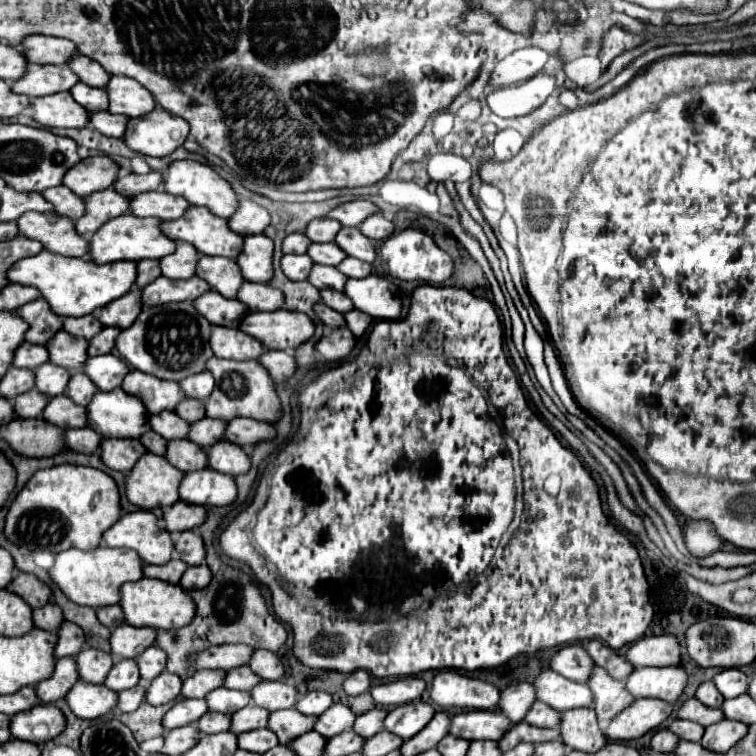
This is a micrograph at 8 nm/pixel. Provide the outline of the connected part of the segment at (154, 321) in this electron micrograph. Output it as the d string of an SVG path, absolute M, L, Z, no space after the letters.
M193 302L163 304L153 308L145 306L137 322L119 334L117 350L131 364L131 368L153 374L161 380L179 382L191 374L203 372L205 362L213 358L213 350L209 344L211 328L211 322L207 322L207 318L203 318L195 310Z

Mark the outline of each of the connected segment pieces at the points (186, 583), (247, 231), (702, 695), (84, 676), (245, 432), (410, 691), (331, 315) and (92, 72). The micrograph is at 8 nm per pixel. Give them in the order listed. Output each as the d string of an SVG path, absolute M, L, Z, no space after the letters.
M199 564L199 566L189 566L187 568L187 572L183 574L183 578L181 578L181 586L185 588L185 590L201 590L201 588L205 588L209 582L211 582L211 578L213 578L213 574L211 574L211 570L207 568L207 564Z
M241 200L241 210L237 210L237 214L229 220L231 230L243 236L261 234L269 224L271 224L269 212L253 200Z
M703 682L703 684L697 688L695 698L701 700L705 706L711 706L711 708L721 708L721 702L725 700L725 698L717 692L717 686L715 686L713 682Z
M87 648L87 650L79 652L75 656L75 660L77 660L81 680L87 680L91 684L103 684L109 670L113 668L111 654L107 654L103 650L95 650L95 648Z
M235 418L227 426L225 438L233 444L239 446L255 446L259 442L275 440L277 430L273 424L259 422L259 420L249 420L249 418Z
M401 678L401 680L389 682L389 684L375 686L371 690L371 696L379 706L385 706L385 708L401 706L401 704L417 700L423 694L425 686L427 684L423 678Z
M323 302L315 304L315 312L317 312L317 316L319 316L329 328L343 328L343 326L345 326L345 316L343 316L341 312L325 306Z
M83 54L75 56L69 62L69 68L81 78L81 82L85 82L87 86L93 86L93 88L105 88L111 80L111 74L99 62L95 62Z

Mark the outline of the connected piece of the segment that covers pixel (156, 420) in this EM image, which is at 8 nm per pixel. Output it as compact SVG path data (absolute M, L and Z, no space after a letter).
M161 412L161 414L151 414L149 416L151 428L161 434L165 440L175 440L175 438L187 438L189 434L189 422L179 418L175 412Z

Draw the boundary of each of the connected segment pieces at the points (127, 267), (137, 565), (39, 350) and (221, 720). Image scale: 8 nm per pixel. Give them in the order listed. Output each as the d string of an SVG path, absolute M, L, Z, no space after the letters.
M43 250L37 256L23 258L13 264L9 270L9 280L35 286L41 290L43 298L49 302L55 314L59 316L87 316L97 308L107 306L109 302L125 296L137 278L137 262L113 262L109 266L97 266L89 258L65 258L61 254Z
M99 546L89 552L69 548L69 550L57 554L55 566L49 572L51 572L53 580L61 586L61 590L67 594L67 598L73 598L73 602L77 602L81 606L101 608L101 606L119 604L121 586L125 582L143 578L143 562L135 550L127 550L127 548Z
M23 342L13 358L13 366L17 368L29 368L29 370L35 370L37 366L45 364L49 360L49 350L47 346L37 346L37 344L29 344L29 342Z
M207 712L207 714L197 722L197 728L199 728L203 734L229 732L229 728L231 728L231 714Z

